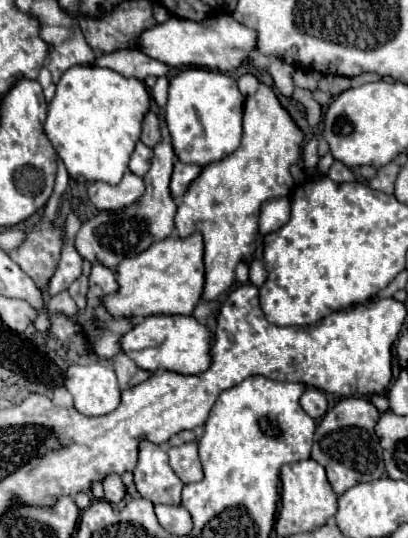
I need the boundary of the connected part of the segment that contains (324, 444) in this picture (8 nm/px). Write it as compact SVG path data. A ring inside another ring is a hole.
M346 397L330 409L316 427L312 459L320 463L326 473L332 489L342 495L350 487L366 481L376 481L384 475L384 461L374 425L380 419L378 409L366 401L366 397Z

